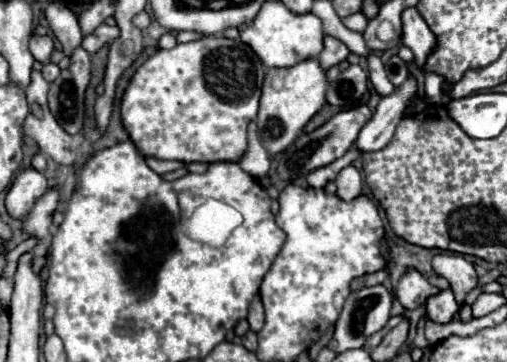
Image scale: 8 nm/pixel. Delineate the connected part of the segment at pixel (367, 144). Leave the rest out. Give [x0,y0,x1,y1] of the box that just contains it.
[355,74,417,152]

